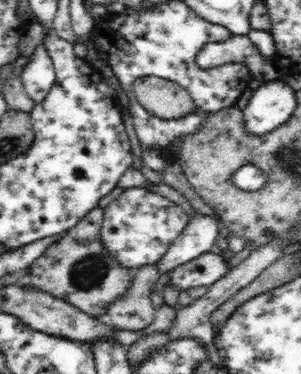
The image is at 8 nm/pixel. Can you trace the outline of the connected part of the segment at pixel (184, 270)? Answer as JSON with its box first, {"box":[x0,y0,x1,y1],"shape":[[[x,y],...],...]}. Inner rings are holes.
{"box":[170,250,232,291],"shape":[[[213,250],[178,266],[171,272],[170,281],[185,291],[188,288],[208,288],[230,271],[232,268],[227,264],[227,254]]]}

